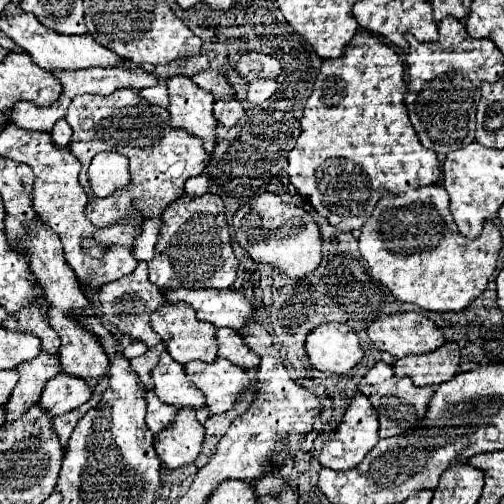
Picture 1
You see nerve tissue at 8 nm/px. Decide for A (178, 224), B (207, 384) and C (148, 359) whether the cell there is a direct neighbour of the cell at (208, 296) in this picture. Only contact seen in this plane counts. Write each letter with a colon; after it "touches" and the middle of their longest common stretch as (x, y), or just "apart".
A: touches (198, 289)
B: apart
C: apart

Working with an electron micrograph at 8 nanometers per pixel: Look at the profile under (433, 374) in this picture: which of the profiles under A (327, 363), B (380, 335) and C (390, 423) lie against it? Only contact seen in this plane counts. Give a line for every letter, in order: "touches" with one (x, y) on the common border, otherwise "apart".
A: apart
B: touches (423, 352)
C: touches (411, 379)

